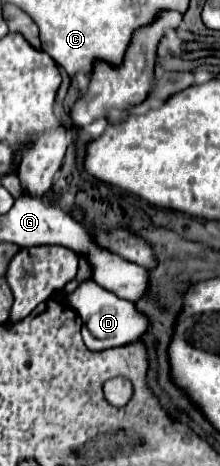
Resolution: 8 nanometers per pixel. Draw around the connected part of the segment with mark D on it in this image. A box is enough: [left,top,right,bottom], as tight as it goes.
[67,279,149,351]

